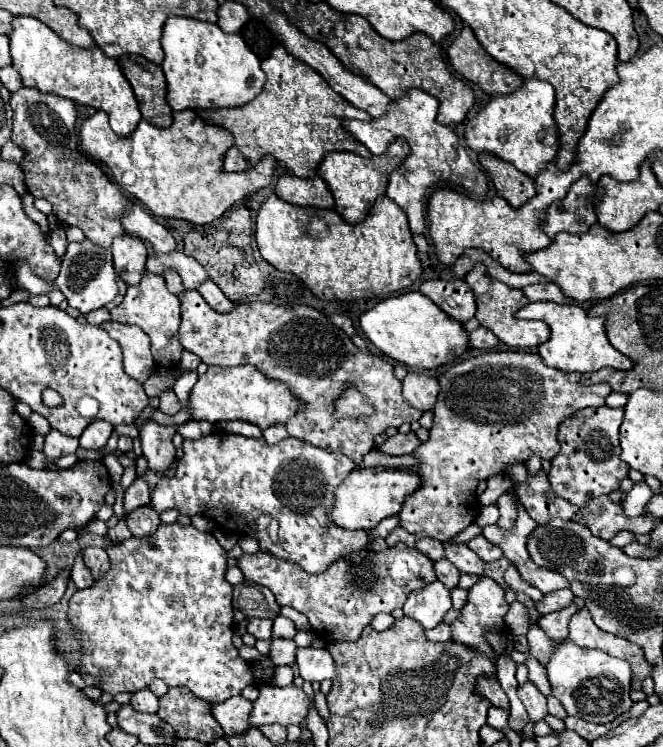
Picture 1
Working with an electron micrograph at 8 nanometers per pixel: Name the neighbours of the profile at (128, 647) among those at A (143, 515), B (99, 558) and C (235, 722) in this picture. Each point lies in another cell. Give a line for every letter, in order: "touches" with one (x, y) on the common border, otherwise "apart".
A: touches (147, 536)
B: touches (109, 565)
C: touches (226, 700)

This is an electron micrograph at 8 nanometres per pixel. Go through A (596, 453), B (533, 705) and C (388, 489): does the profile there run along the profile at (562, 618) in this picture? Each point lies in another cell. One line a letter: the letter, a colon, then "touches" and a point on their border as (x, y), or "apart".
A: apart
B: apart
C: apart

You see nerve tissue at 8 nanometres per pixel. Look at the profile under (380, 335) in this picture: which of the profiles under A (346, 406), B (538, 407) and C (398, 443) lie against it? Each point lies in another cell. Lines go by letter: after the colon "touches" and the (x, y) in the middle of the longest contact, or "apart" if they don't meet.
A: apart
B: touches (455, 361)
C: apart

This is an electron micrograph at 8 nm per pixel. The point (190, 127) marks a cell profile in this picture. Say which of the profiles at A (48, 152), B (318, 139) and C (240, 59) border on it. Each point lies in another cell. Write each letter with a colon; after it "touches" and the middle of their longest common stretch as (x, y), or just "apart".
A: touches (99, 163)
B: touches (229, 149)
C: touches (185, 109)

